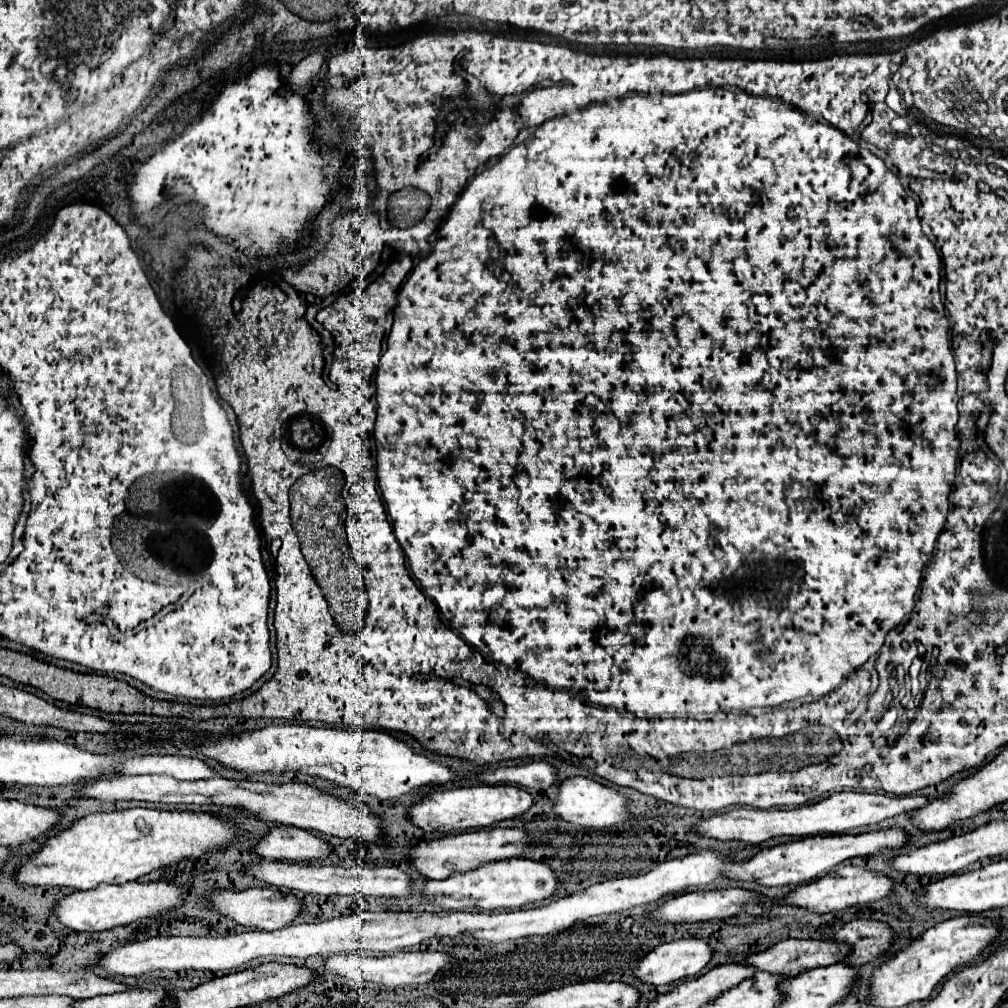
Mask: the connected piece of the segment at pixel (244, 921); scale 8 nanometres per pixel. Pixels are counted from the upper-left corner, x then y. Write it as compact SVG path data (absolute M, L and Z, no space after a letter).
M255 887L245 891L219 891L217 895L213 895L211 901L217 913L223 913L235 919L239 925L263 929L263 931L275 931L291 925L299 917L299 913L303 913L303 907L305 907L305 899L299 899L293 893L281 893L279 889L269 889L269 887Z

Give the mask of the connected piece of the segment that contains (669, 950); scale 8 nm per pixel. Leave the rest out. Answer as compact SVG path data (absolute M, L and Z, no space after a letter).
M689 937L663 943L645 955L635 971L635 975L653 985L665 985L681 979L695 977L703 967L709 965L713 949L705 939Z

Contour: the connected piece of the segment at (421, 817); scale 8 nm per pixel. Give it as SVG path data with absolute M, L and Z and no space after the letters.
M475 785L475 787L437 791L421 799L417 805L413 805L409 809L409 817L417 827L425 831L441 831L441 833L473 831L473 829L491 827L505 819L515 819L525 811L529 811L533 803L535 799L531 797L531 793L515 785Z

